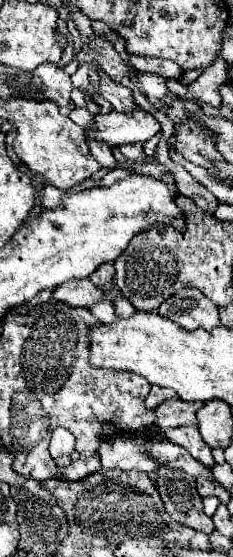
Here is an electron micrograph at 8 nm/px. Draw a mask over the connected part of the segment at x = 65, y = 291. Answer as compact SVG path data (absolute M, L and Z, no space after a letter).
M76 279L76 281L68 281L68 283L60 285L54 291L52 299L68 303L72 307L90 307L94 303L104 301L106 293L100 287L96 287L94 283L90 283L88 279Z

